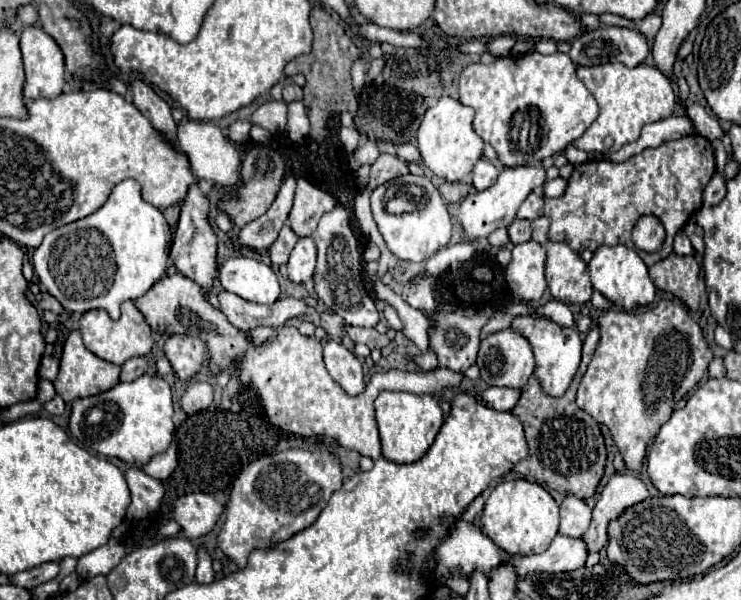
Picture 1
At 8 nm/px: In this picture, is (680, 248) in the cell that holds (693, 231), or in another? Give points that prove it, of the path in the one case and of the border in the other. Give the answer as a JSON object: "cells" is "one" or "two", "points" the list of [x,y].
{"cells":"two","points":[[684,229],[685,234],[689,237],[689,240],[691,240],[691,244],[693,244],[693,248],[695,248],[695,255]]}

